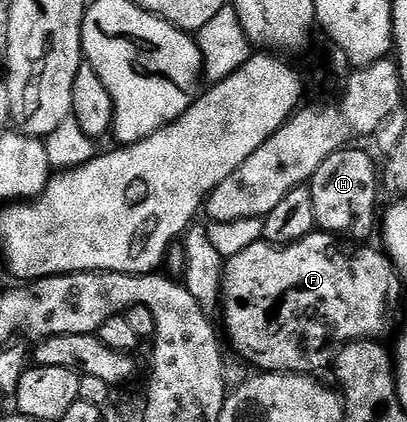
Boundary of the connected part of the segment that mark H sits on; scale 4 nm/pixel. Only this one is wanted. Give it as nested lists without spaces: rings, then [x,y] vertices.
[[[346,147],[327,155],[319,163],[319,171],[307,182],[311,191],[311,204],[315,207],[315,223],[322,233],[342,235],[357,221],[360,213],[369,213],[373,209],[373,200],[377,197],[379,185],[379,165],[373,162],[372,152]]]

